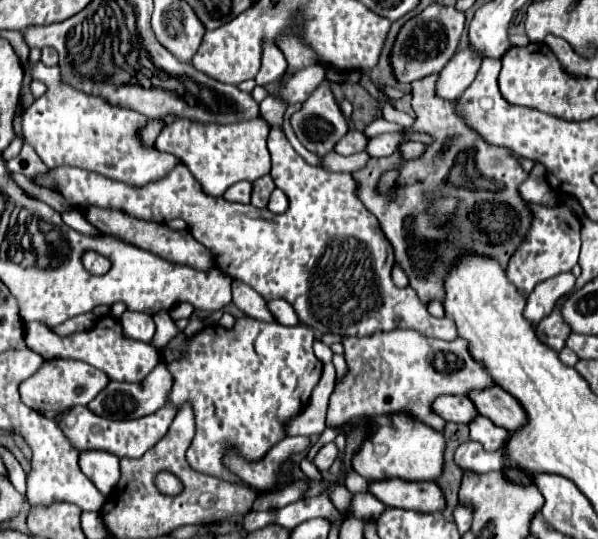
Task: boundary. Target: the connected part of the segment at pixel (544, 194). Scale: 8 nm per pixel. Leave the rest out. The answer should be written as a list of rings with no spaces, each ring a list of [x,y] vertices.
[[[535,161],[531,173],[529,173],[529,179],[519,187],[519,193],[521,197],[527,197],[527,201],[531,203],[543,203],[545,207],[555,207],[559,203],[557,195],[553,193],[553,189],[545,183],[545,167],[543,163]]]

